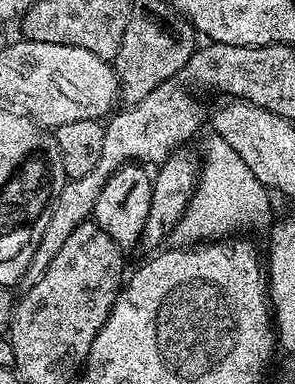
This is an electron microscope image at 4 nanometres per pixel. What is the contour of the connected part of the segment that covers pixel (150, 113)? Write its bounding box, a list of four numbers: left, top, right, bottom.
[21,79,202,289]

